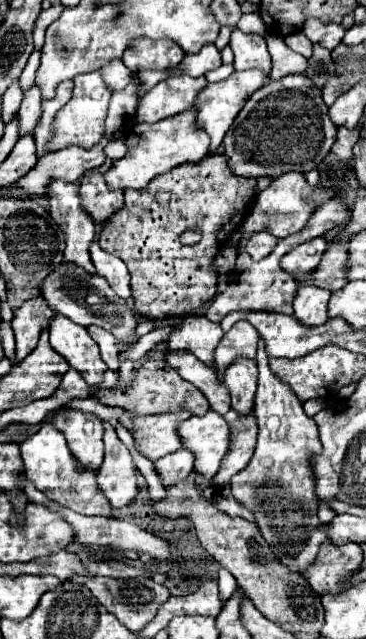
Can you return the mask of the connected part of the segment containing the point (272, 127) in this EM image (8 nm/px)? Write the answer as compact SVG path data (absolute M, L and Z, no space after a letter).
M302 73L270 81L258 89L234 119L222 145L234 175L276 179L288 171L308 173L316 169L328 155L334 139L336 125L330 121L322 93Z

